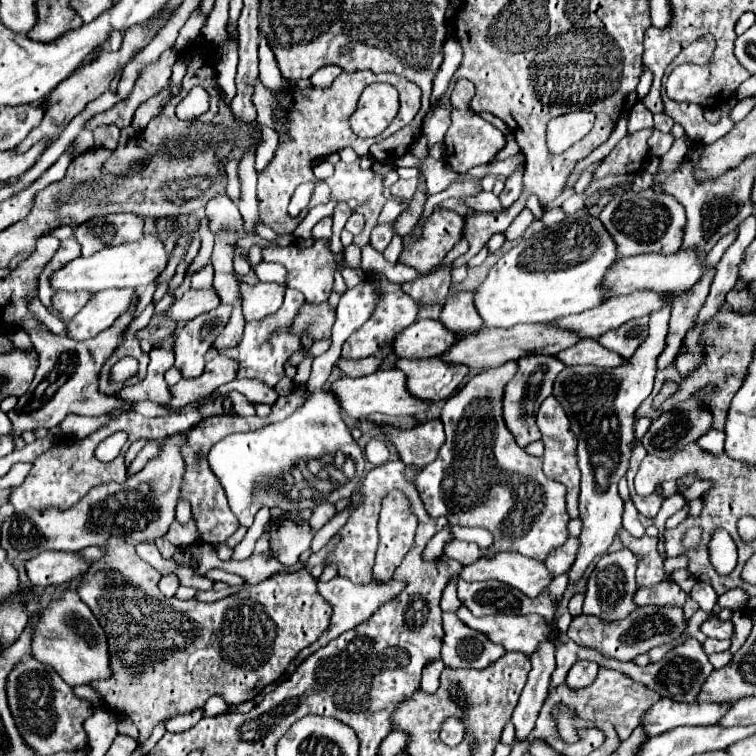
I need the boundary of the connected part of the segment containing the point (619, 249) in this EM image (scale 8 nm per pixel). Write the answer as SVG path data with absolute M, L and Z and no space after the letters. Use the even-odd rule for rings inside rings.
M652 189L634 193L628 191L620 199L610 201L600 213L600 221L616 243L616 253L620 257L640 255L640 253L662 253L672 255L680 249L682 229L684 229L684 209L668 193L654 193Z

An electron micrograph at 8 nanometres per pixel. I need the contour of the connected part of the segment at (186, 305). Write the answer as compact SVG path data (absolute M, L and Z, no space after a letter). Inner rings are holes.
M206 289L206 291L186 291L182 295L182 299L176 299L166 311L164 315L176 323L184 323L184 321L190 321L206 311L212 311L214 307L220 305L220 299L216 299L214 291L212 289Z

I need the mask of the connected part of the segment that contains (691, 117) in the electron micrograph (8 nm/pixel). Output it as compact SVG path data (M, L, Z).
M663 89L664 112L676 123L680 123L688 135L690 141L694 143L714 143L722 135L726 135L734 125L728 119L728 111L736 105L738 99L730 99L728 105L722 107L722 119L718 123L708 123L704 119L704 107L696 103L678 103L668 98L665 89Z

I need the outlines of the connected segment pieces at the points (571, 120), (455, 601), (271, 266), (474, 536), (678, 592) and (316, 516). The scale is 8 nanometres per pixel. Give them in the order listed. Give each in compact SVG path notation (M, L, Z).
M576 111L554 117L546 129L548 151L552 154L564 153L568 147L572 147L584 135L588 135L592 125L594 125L592 111Z
M458 575L452 577L452 581L448 583L448 587L444 589L444 595L442 595L442 611L456 613L457 609L462 605L457 596L457 587L454 587L454 583L457 583L458 579Z
M260 263L254 267L256 275L260 281L270 281L270 283L278 283L278 285L286 285L286 271L282 265L276 263Z
M450 527L452 533L456 535L456 539L468 539L468 541L476 541L482 549L490 547L494 543L494 537L488 529L462 529L462 527Z
M660 583L652 589L636 591L636 605L656 605L656 607L682 607L686 593L678 585Z
M325 502L316 506L316 509L312 511L312 517L310 517L310 527L314 531L318 531L320 527L324 527L326 521L330 521L334 517L334 513L336 513L336 509L332 503Z

